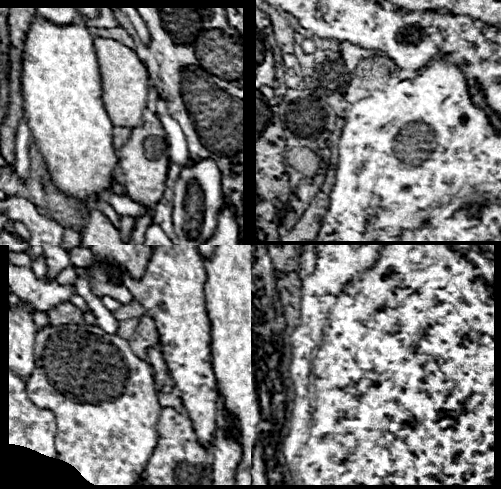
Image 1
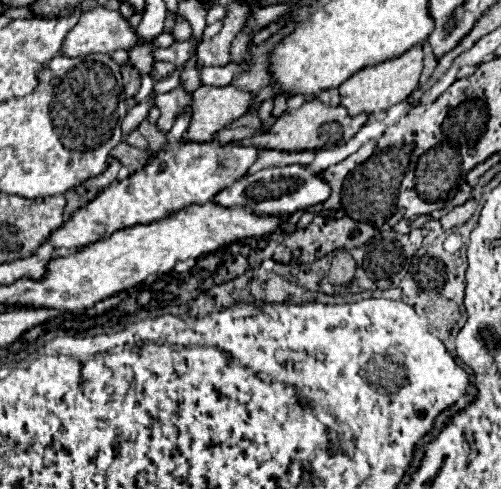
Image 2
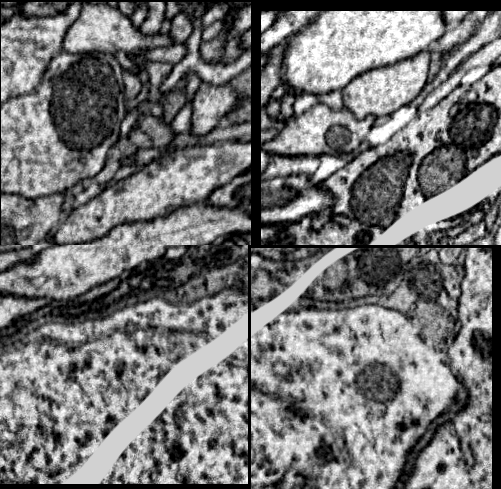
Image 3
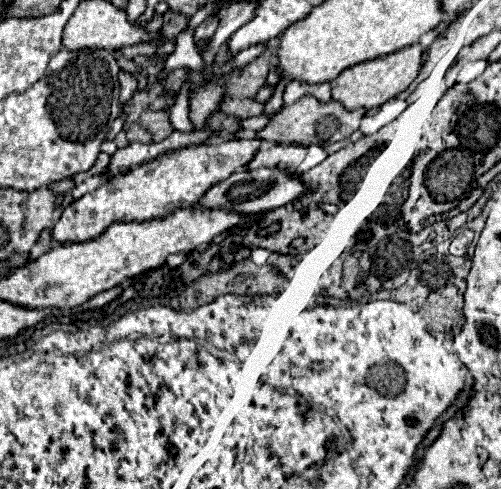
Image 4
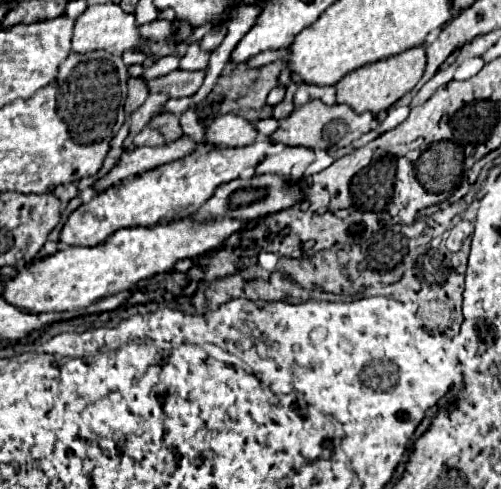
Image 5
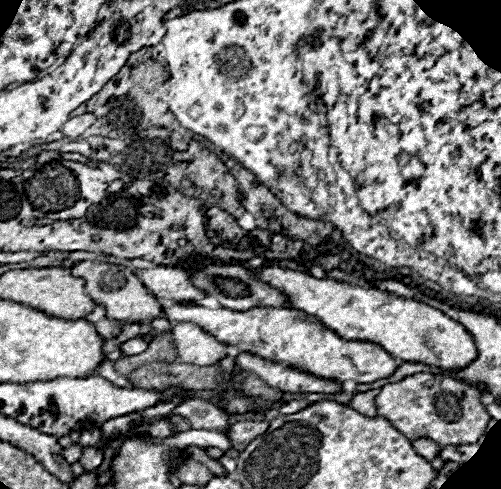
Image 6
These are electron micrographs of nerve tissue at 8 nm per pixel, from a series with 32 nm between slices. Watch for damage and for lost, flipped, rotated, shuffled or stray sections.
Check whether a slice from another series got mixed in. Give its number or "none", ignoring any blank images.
none

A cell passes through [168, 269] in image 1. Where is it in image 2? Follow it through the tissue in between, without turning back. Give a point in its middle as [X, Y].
[182, 175]

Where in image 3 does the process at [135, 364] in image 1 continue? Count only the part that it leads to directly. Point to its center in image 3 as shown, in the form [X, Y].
[42, 144]

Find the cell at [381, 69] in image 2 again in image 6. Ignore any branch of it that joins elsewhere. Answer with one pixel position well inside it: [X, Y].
[56, 290]

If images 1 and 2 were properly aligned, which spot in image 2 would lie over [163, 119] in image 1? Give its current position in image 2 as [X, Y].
[358, 134]

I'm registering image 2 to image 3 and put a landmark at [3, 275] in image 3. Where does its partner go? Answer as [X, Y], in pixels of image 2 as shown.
[11, 286]

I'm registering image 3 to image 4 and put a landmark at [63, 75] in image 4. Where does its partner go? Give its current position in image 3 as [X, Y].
[68, 77]

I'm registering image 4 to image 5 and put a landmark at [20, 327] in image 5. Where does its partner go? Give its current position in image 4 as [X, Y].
[16, 324]

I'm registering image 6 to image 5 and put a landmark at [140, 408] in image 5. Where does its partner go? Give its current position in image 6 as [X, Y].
[439, 186]

